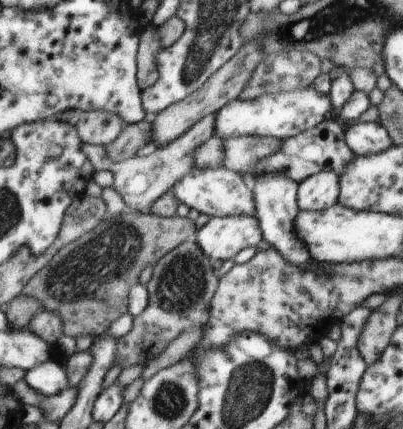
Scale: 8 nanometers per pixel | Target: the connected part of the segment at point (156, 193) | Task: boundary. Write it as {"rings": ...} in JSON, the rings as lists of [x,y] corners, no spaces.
{"rings":[[[215,114],[204,116],[199,122],[196,122],[185,134],[182,134],[165,146],[155,146],[134,157],[128,158],[121,162],[113,162],[109,160],[105,147],[89,144],[88,142],[81,144],[83,152],[91,164],[95,172],[99,170],[108,170],[113,173],[115,182],[114,188],[121,194],[126,208],[144,212],[146,208],[152,206],[162,194],[165,194],[170,188],[175,186],[185,174],[189,174],[195,165],[195,150],[204,142],[207,142],[215,133]]]}

